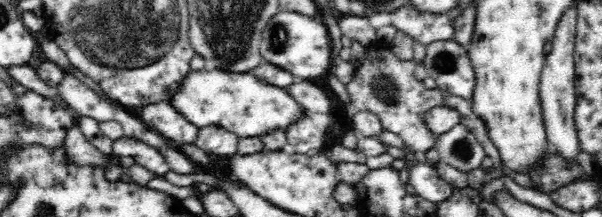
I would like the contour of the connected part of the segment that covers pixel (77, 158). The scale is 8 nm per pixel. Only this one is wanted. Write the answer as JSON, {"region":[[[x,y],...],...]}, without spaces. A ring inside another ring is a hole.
{"region":[[[76,123],[67,129],[63,146],[67,151],[69,162],[76,162],[81,166],[100,166],[105,170],[111,164],[110,156],[97,153],[96,148],[92,146],[91,142],[88,142]]]}

